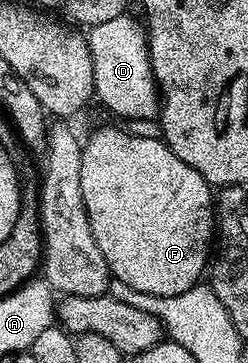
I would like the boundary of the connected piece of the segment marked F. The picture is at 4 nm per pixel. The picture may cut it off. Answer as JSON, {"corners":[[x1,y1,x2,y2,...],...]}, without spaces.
{"corners":[[103,126,91,134,91,139,82,143,81,156,81,196,85,200,85,208,89,216,89,224,93,228,93,240,97,240,97,248,101,248,101,256,105,256,105,264,114,281,129,284,136,295,147,294,148,299,177,296,181,292,189,292,189,288,200,285,202,276,209,266,213,254,213,235,217,230,217,206,213,201,213,188,197,172,197,168,189,168,185,160,177,160,177,156,167,146,167,143,155,138,145,139,142,136,131,135,127,128,118,130,115,126]]}

